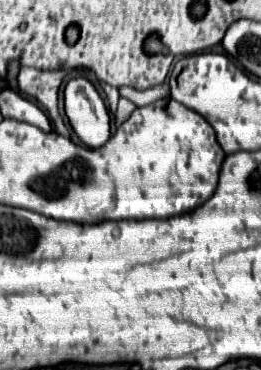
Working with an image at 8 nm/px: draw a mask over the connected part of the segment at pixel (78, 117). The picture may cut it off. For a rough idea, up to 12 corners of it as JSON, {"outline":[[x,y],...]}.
{"outline":[[85,77],[65,85],[65,113],[87,147],[109,139],[109,111]]}

